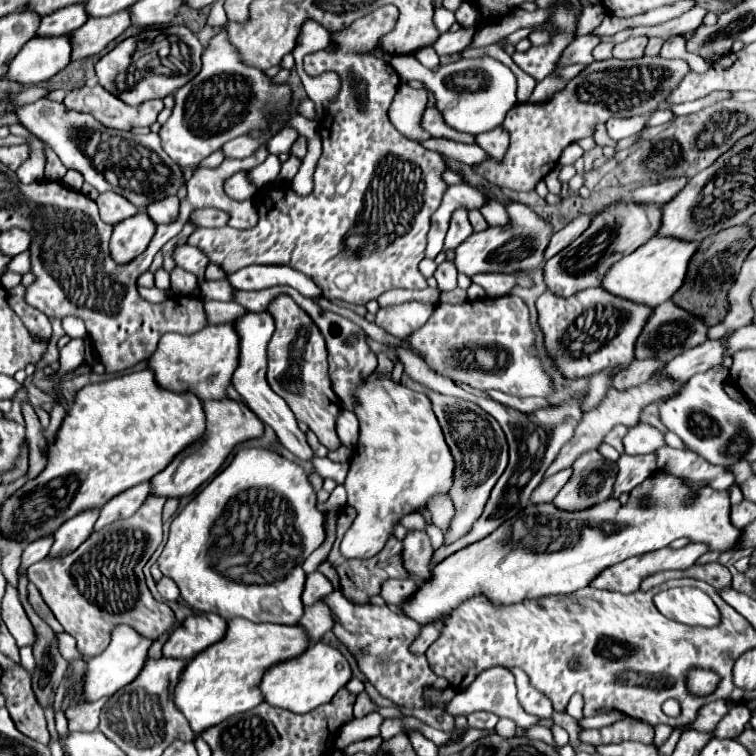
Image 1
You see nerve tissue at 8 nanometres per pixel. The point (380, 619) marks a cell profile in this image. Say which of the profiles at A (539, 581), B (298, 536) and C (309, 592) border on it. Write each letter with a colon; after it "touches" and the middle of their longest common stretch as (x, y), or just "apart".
A: touches (412, 620)
B: apart
C: touches (326, 595)

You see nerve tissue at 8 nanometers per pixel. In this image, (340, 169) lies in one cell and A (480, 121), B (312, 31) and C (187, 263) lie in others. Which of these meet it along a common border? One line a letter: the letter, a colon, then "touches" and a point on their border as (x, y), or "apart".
A: touches (395, 71)
B: touches (313, 52)
C: touches (199, 249)

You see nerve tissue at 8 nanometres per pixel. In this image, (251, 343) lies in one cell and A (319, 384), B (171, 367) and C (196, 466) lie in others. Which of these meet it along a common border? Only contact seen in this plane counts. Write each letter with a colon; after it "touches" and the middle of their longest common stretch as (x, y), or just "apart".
A: touches (266, 370)
B: touches (238, 350)
C: touches (253, 412)

